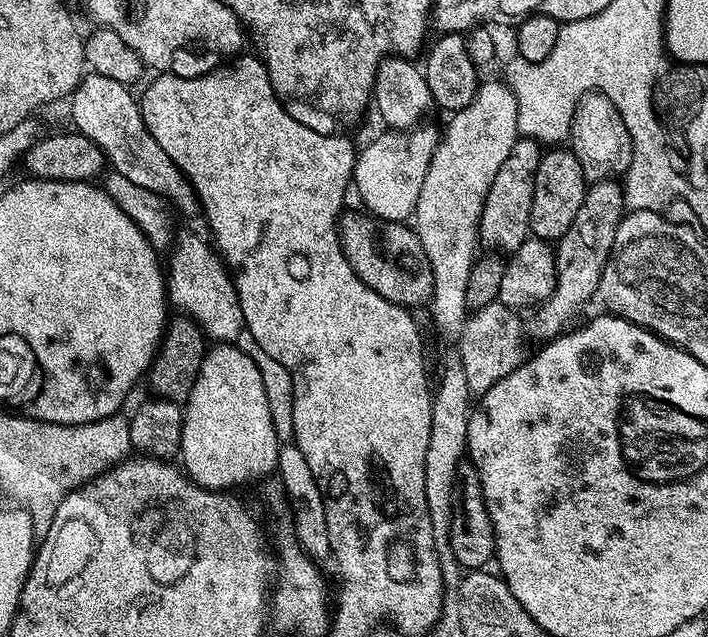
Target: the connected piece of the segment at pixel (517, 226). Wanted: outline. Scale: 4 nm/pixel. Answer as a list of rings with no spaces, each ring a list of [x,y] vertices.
[[[520,138],[517,139],[514,150],[510,150],[510,158],[506,158],[506,162],[498,166],[498,174],[494,174],[494,182],[490,182],[490,194],[486,194],[486,202],[482,206],[479,239],[485,247],[492,246],[511,254],[529,239],[532,230],[530,210],[534,178],[541,155],[542,145],[539,140]]]

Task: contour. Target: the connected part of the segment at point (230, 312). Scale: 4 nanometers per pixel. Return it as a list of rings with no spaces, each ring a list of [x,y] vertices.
[[[194,234],[179,235],[171,252],[170,264],[166,266],[166,296],[169,303],[195,321],[207,337],[214,338],[213,341],[235,343],[239,332],[244,329],[242,308],[231,277],[211,243]]]

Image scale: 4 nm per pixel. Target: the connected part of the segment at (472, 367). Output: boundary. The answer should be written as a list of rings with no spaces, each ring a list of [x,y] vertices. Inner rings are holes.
[[[499,302],[475,309],[467,317],[458,335],[460,355],[458,361],[465,370],[466,382],[473,397],[479,398],[506,374],[510,374],[526,359],[524,336],[520,333],[520,320],[513,309]]]

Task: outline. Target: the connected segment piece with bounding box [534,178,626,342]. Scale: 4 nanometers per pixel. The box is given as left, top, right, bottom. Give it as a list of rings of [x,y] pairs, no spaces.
[[[619,179],[597,180],[585,191],[582,206],[578,206],[578,214],[574,214],[574,222],[570,222],[570,230],[566,230],[554,248],[556,291],[534,312],[534,330],[540,342],[561,335],[571,325],[568,323],[575,318],[576,311],[599,293],[600,279],[612,253],[616,231],[625,215],[624,189]]]

